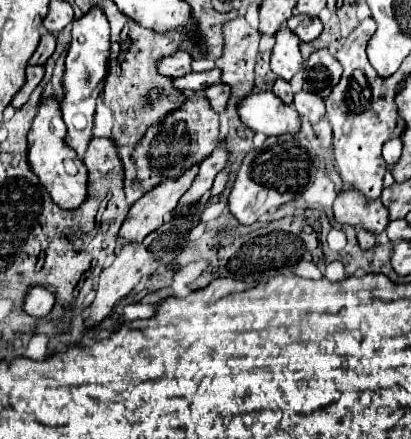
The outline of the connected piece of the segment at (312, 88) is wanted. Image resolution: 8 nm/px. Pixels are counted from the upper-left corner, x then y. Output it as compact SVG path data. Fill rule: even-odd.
M327 49L313 51L307 61L303 89L309 93L327 97L331 87L335 87L335 83L341 79L341 73L343 73L343 69L341 69L339 61Z

